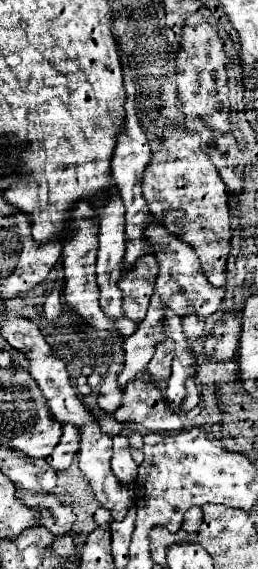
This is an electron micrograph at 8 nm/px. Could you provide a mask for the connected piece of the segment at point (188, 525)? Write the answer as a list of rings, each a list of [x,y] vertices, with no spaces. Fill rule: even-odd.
[[[191,507],[187,513],[185,513],[185,519],[183,519],[183,529],[185,531],[197,531],[199,525],[203,521],[203,513],[201,513],[201,507]]]

